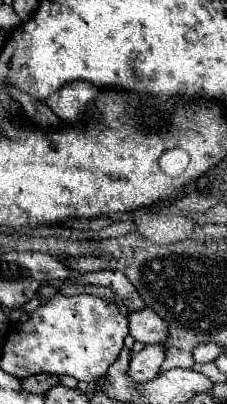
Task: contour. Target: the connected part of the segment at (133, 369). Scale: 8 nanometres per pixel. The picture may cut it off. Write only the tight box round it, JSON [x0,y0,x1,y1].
[128,345,164,383]

